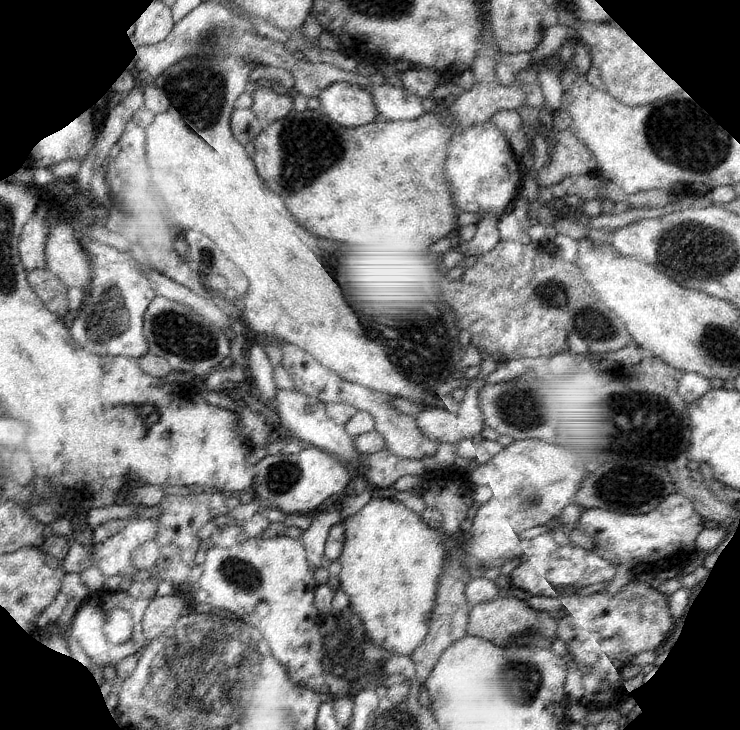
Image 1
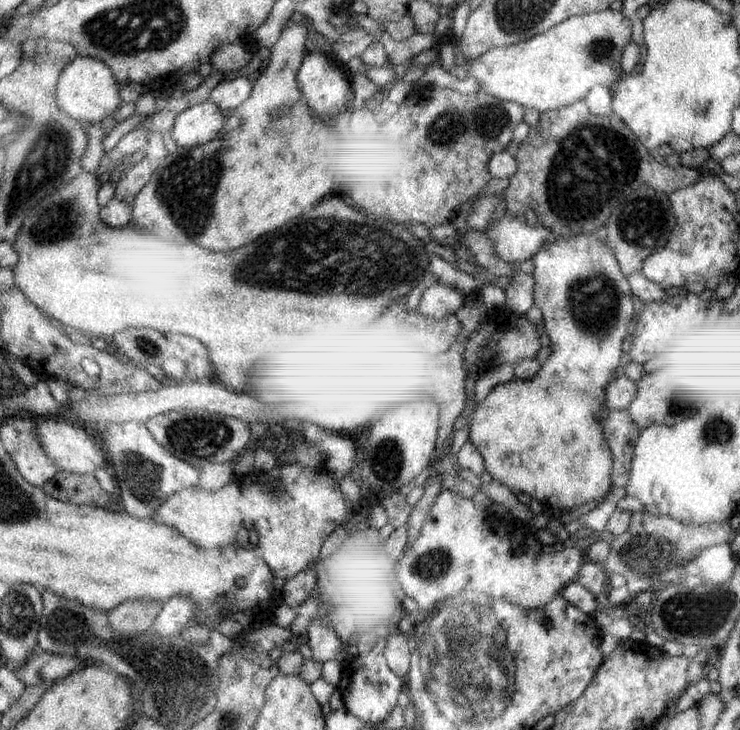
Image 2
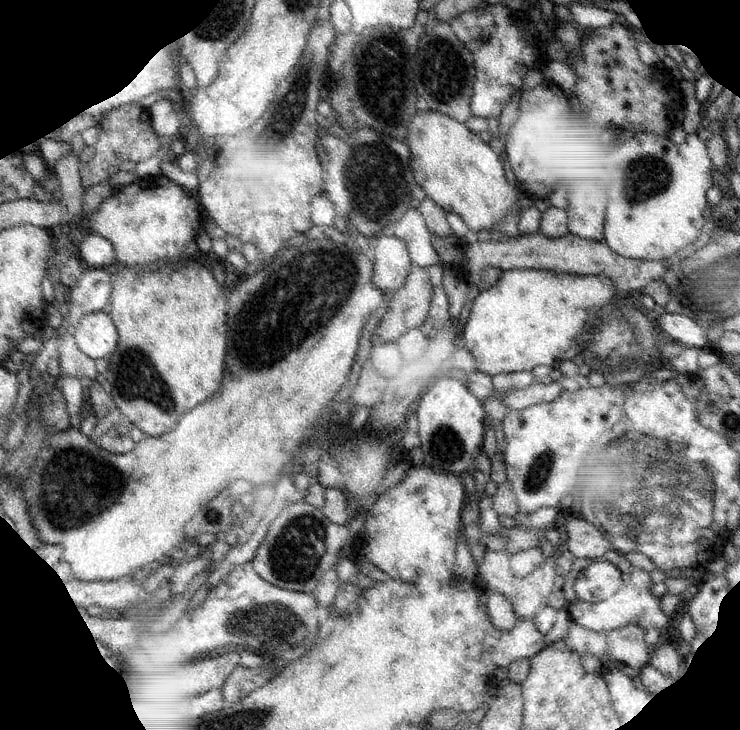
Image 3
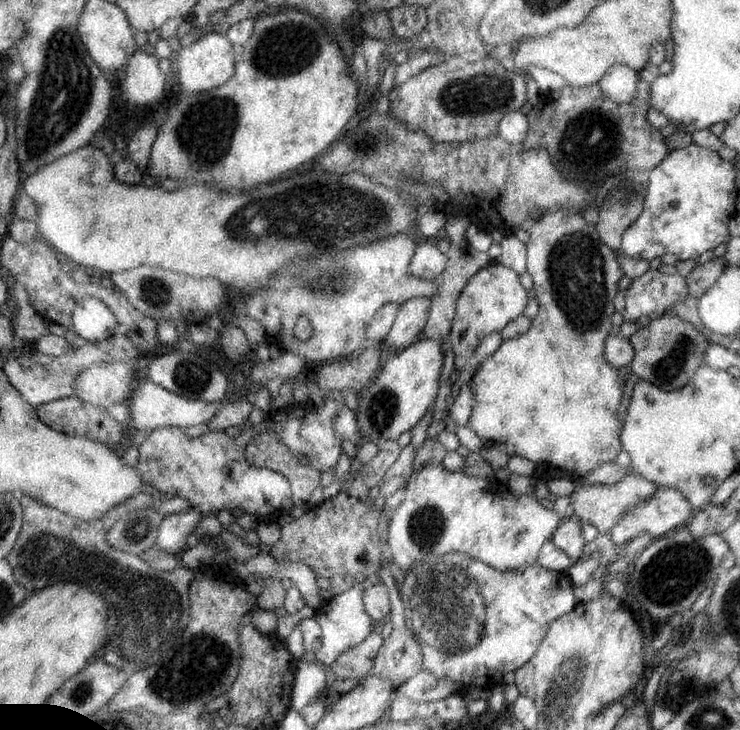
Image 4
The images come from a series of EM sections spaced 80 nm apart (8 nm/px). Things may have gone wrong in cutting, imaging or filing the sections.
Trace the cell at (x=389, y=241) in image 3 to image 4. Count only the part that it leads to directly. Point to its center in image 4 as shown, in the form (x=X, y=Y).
(x=428, y=262)

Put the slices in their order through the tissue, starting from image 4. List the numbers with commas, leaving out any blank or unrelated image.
4, 2, 1, 3

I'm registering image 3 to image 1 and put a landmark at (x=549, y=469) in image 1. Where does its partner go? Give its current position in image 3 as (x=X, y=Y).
(x=438, y=151)

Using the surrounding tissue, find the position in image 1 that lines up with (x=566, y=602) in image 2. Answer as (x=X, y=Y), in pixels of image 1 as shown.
(x=311, y=712)

